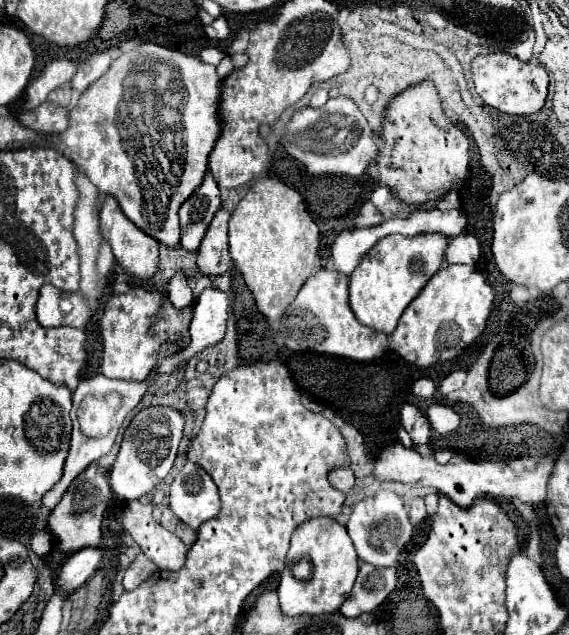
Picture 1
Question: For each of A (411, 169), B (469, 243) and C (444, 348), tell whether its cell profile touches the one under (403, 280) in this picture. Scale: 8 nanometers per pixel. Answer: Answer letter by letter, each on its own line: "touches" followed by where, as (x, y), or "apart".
A: apart
B: touches (444, 250)
C: touches (414, 298)

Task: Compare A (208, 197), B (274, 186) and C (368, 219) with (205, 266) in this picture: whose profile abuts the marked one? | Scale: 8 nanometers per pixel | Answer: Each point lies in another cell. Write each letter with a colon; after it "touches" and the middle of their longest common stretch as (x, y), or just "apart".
A: touches (207, 228)
B: touches (227, 235)
C: apart

